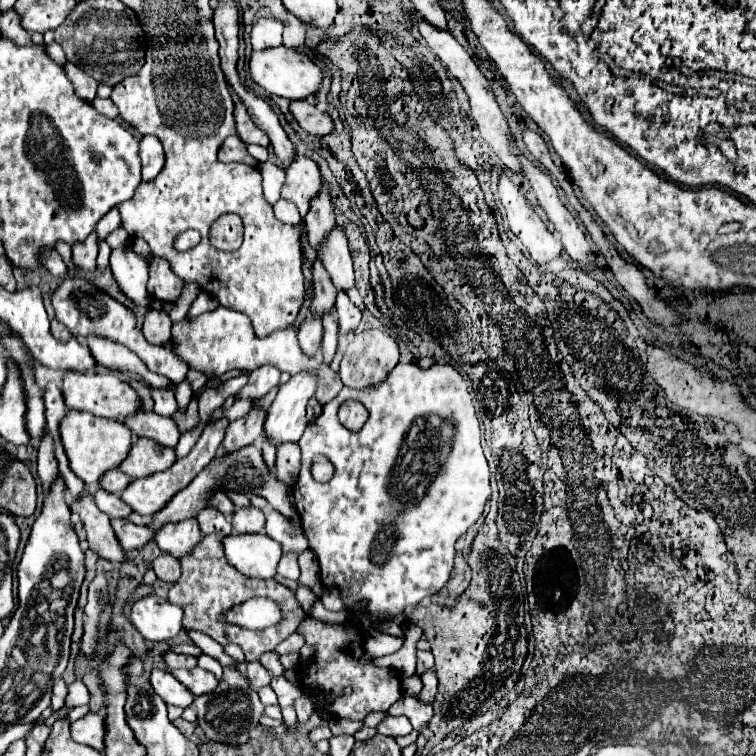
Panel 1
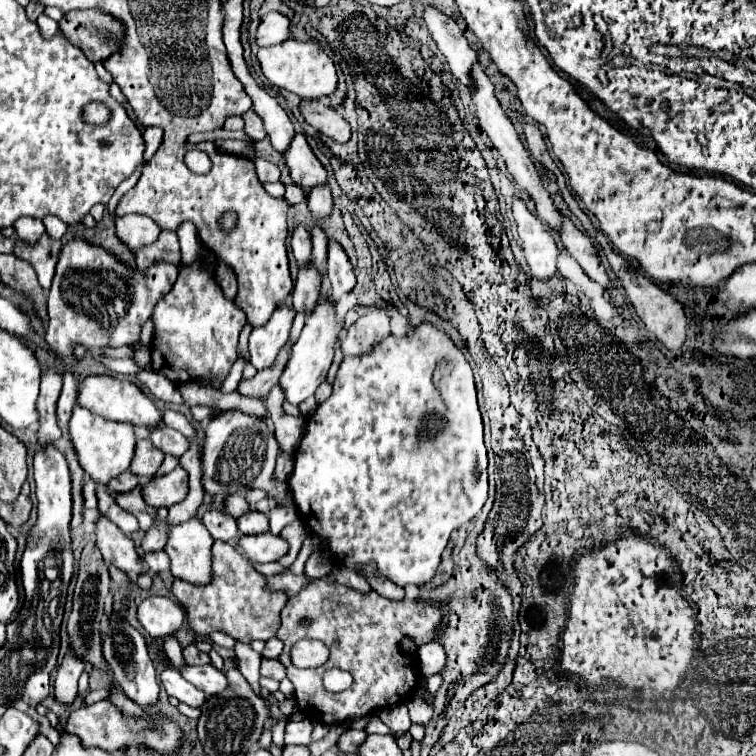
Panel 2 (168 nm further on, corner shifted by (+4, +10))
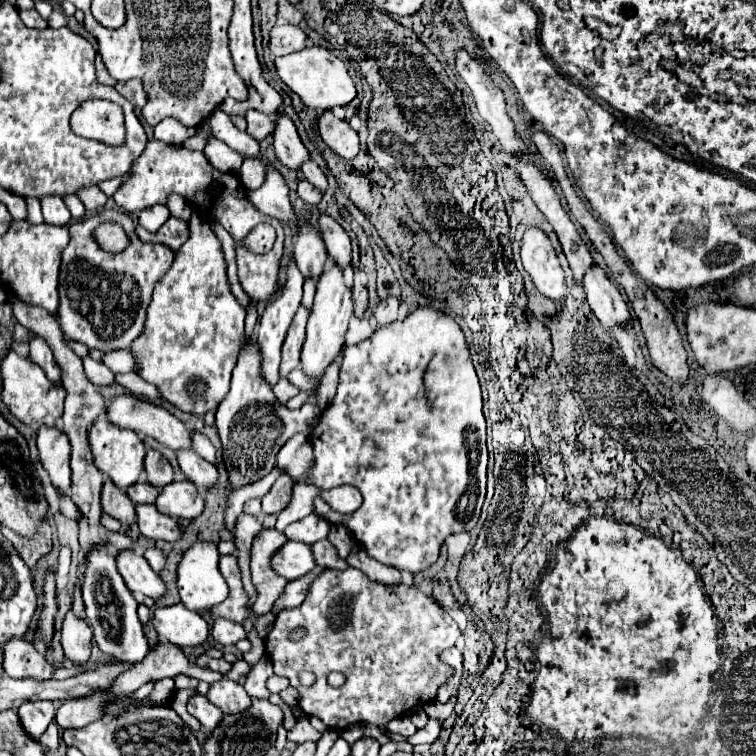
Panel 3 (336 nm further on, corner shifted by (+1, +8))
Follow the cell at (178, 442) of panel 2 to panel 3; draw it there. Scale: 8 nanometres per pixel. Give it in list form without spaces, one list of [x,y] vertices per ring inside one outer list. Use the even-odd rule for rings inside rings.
[[[194,450],[176,452],[176,458],[178,458],[178,464],[180,464],[186,480],[190,480],[190,482],[194,482],[196,486],[202,486],[202,488],[210,488],[210,486],[216,484],[216,480],[218,480],[216,466],[206,462],[204,458],[200,458]]]

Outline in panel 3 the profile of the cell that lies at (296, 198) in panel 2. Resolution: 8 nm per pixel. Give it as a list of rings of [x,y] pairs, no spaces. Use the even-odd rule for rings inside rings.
[[[302,180],[302,182],[298,184],[298,196],[300,196],[304,202],[312,204],[312,206],[316,206],[316,204],[322,200],[322,194],[320,194],[310,182],[306,182],[306,180]]]

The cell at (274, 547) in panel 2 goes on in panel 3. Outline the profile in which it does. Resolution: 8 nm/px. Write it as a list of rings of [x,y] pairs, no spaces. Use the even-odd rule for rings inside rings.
[[[288,540],[278,552],[274,552],[270,564],[274,572],[284,576],[286,580],[296,580],[316,568],[310,546],[292,540]]]

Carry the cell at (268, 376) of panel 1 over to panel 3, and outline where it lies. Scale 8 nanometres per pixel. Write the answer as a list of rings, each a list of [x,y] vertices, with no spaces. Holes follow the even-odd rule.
[[[292,262],[290,268],[288,268],[288,280],[286,280],[286,288],[280,290],[280,294],[276,298],[272,298],[268,304],[266,304],[266,310],[262,314],[262,320],[256,324],[256,344],[258,344],[258,350],[260,350],[260,356],[262,356],[262,366],[260,366],[260,372],[262,372],[262,378],[268,382],[268,384],[276,384],[280,380],[278,376],[278,366],[280,366],[280,348],[282,348],[282,340],[286,338],[286,332],[292,324],[292,318],[294,318],[294,312],[298,310],[300,306],[300,300],[302,300],[302,274],[298,272],[296,264]]]

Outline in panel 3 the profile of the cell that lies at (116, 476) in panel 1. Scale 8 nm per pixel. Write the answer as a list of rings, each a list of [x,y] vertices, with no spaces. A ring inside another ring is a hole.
[[[136,482],[130,488],[126,488],[126,494],[134,504],[140,504],[140,502],[154,502],[158,496],[158,490],[148,482]]]

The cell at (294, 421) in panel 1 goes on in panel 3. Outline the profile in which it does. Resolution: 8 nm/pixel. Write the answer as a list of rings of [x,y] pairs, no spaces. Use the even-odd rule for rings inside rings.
[[[328,266],[316,284],[316,298],[306,326],[306,342],[302,346],[302,372],[310,380],[314,380],[314,388],[310,392],[300,392],[294,398],[290,398],[286,402],[288,408],[300,408],[302,404],[306,404],[310,398],[316,396],[316,390],[320,386],[326,368],[332,364],[332,360],[338,356],[338,352],[344,346],[344,334],[348,328],[350,314],[352,314],[352,296],[350,290],[344,286],[342,270],[338,266]]]

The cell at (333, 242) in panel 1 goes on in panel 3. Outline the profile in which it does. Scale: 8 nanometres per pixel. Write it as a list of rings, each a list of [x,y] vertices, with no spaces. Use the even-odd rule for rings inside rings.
[[[308,160],[308,162],[302,166],[302,174],[304,174],[304,178],[306,178],[310,184],[314,184],[322,194],[328,190],[326,174],[316,166],[314,160]]]

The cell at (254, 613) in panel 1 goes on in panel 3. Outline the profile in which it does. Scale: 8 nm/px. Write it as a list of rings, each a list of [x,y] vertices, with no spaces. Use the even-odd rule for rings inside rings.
[[[326,568],[326,570],[322,570],[320,576],[312,582],[310,592],[308,592],[306,600],[304,600],[300,606],[296,606],[296,608],[286,608],[286,610],[282,610],[282,612],[276,616],[274,628],[272,628],[272,632],[268,634],[268,638],[266,638],[266,654],[268,654],[270,662],[274,664],[274,674],[286,676],[286,678],[290,680],[290,684],[292,684],[294,688],[298,688],[298,692],[300,692],[298,706],[300,706],[300,710],[302,710],[306,716],[316,716],[316,718],[320,718],[320,720],[326,724],[326,728],[334,728],[334,730],[342,730],[342,728],[346,728],[346,726],[350,726],[350,724],[386,726],[392,718],[398,718],[398,716],[410,712],[412,708],[416,708],[416,706],[420,706],[420,704],[430,702],[430,700],[436,698],[438,686],[442,686],[442,684],[446,682],[446,678],[452,674],[452,668],[446,666],[444,662],[440,662],[438,656],[440,656],[442,650],[454,646],[454,642],[458,640],[458,636],[460,636],[460,628],[458,628],[456,620],[448,614],[448,610],[444,610],[440,604],[436,604],[434,600],[430,600],[428,596],[424,596],[416,586],[408,588],[408,586],[400,584],[400,586],[396,586],[396,588],[390,588],[390,586],[384,586],[384,584],[370,582],[360,570],[354,570],[354,568],[348,568],[348,570],[344,570],[344,572],[342,572],[342,570],[328,570],[328,568]],[[296,626],[306,626],[306,644],[292,644],[292,642],[288,640],[288,632],[294,630]],[[302,670],[308,670],[308,672],[312,672],[312,674],[316,676],[316,682],[314,682],[312,686],[304,686],[304,684],[298,680],[298,674],[300,674]],[[334,670],[346,674],[346,684],[344,684],[342,688],[332,688],[332,686],[328,686],[328,682],[326,682],[326,676],[328,676],[330,672],[334,672]]]

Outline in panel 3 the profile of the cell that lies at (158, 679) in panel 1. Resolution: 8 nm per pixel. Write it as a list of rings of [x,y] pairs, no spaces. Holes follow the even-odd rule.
[[[198,692],[190,698],[188,712],[202,722],[202,726],[206,728],[206,734],[210,734],[210,732],[218,726],[218,722],[222,720],[222,716],[224,716],[224,714],[218,710],[218,706],[214,706],[206,696],[202,696],[202,694],[198,694]]]

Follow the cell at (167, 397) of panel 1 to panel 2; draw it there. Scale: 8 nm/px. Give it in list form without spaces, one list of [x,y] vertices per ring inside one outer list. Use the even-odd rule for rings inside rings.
[[[167,410],[167,412],[163,412],[163,420],[165,420],[165,424],[167,424],[167,426],[171,426],[171,428],[179,430],[179,432],[181,432],[181,434],[185,434],[187,438],[193,438],[195,428],[193,428],[193,424],[191,424],[191,422],[181,414],[181,412]]]

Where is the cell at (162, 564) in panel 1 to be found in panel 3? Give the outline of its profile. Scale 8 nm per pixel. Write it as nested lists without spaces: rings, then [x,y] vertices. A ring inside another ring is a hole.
[[[148,548],[148,550],[144,552],[144,558],[148,560],[148,564],[150,564],[150,568],[152,568],[154,572],[160,572],[160,570],[164,568],[164,564],[166,564],[166,556],[164,556],[164,552],[158,550],[158,548]]]

